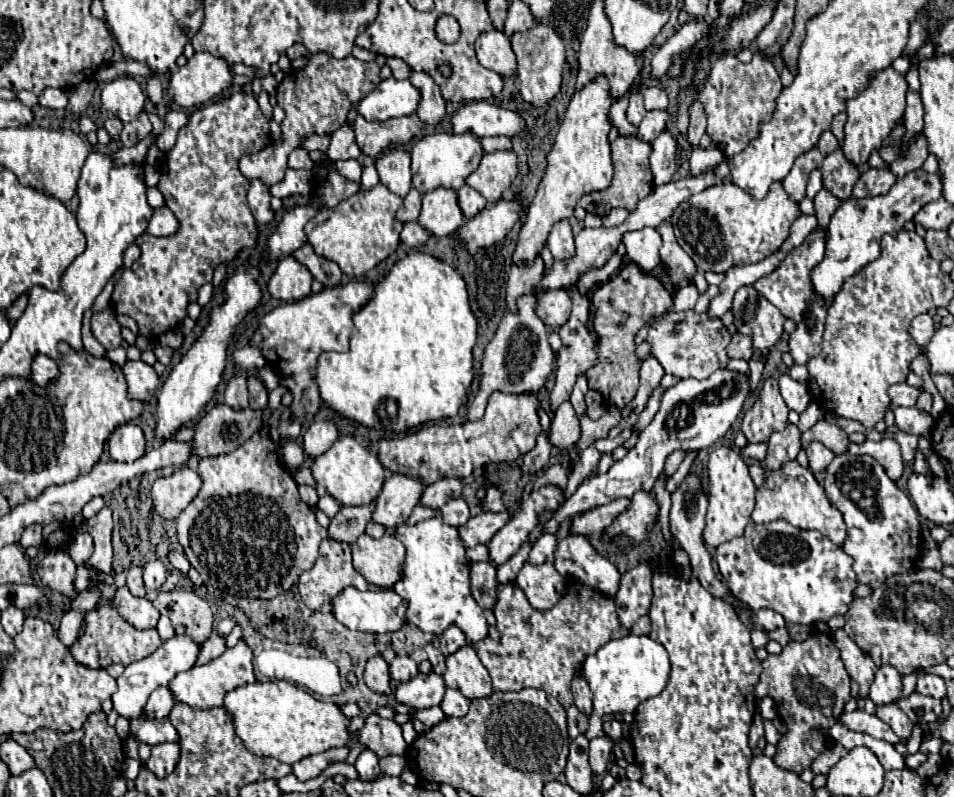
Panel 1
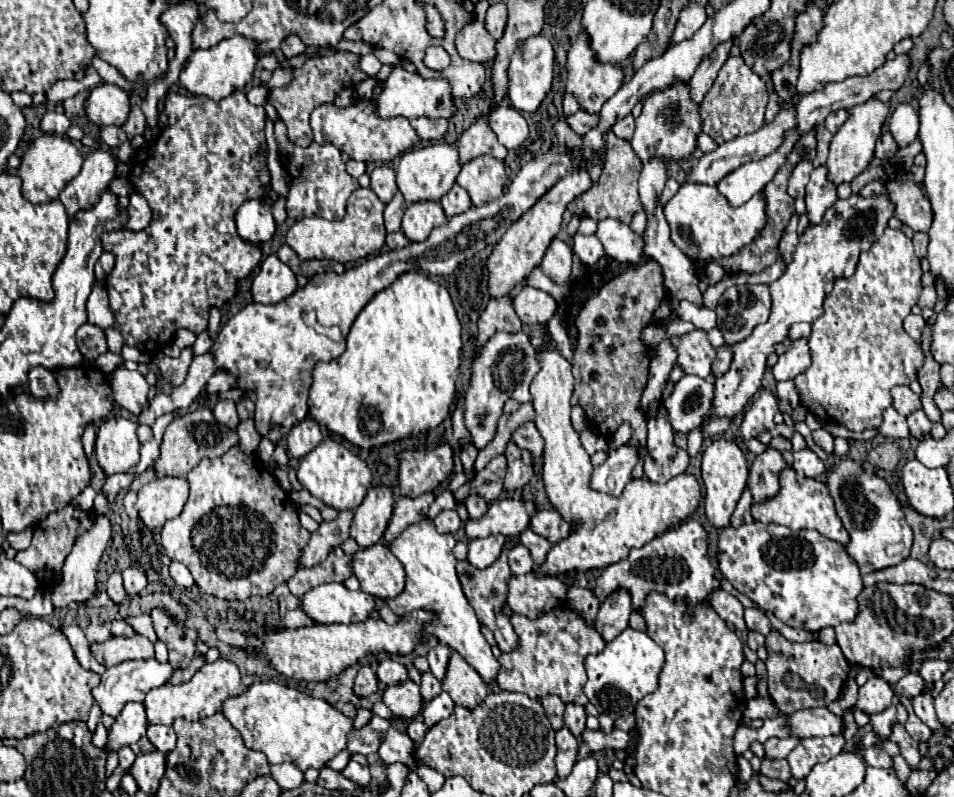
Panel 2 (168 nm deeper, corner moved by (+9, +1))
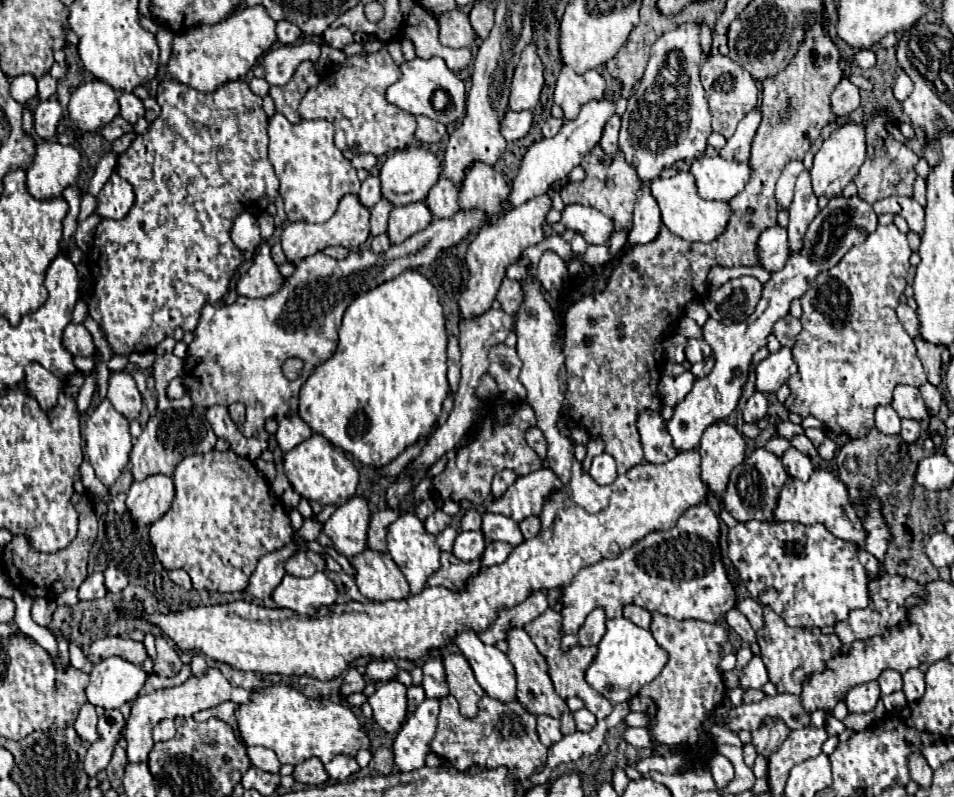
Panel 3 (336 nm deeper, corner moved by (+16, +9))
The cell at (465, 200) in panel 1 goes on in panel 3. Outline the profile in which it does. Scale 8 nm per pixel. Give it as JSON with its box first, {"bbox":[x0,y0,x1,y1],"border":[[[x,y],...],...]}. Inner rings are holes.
{"bbox":[426,176,460,218],"border":[[[440,176],[440,180],[430,188],[426,204],[434,218],[452,218],[460,210],[456,186],[448,178]]]}

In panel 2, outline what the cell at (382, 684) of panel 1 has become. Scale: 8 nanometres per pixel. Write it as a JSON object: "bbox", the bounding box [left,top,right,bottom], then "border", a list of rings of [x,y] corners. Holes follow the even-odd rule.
{"bbox":[355,664,379,698],"border":[[[365,664],[359,672],[357,672],[357,678],[355,678],[355,694],[361,696],[361,698],[367,698],[371,694],[375,694],[379,688],[377,688],[379,680],[377,680],[377,674],[371,670],[369,664]]]}

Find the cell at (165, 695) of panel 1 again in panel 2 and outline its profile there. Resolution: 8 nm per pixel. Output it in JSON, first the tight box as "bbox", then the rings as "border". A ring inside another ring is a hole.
{"bbox":[105,702,147,750],"border":[[[131,702],[115,718],[115,724],[109,730],[105,750],[119,750],[121,746],[137,742],[141,736],[145,736],[145,730],[147,730],[147,714],[143,702]]]}

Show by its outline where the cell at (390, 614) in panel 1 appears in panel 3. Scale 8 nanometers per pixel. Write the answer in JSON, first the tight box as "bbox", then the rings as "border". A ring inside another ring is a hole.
{"bbox":[272,572,338,616],"border":[[[316,572],[310,578],[286,574],[272,592],[272,600],[278,608],[288,608],[304,616],[312,616],[320,606],[334,604],[336,596],[338,590],[324,572]]]}

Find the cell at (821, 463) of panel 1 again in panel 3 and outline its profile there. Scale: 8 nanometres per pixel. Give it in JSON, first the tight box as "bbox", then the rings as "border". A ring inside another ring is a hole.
{"bbox":[782,448,814,480],"border":[[[788,448],[782,456],[782,466],[786,468],[786,472],[796,478],[796,480],[808,480],[814,466],[810,462],[808,456],[804,456],[802,452],[798,452],[796,448]]]}

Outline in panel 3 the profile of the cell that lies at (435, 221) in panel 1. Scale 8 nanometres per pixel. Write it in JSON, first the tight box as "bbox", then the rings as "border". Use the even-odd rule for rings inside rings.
{"bbox":[386,202,432,244],"border":[[[424,202],[398,206],[398,208],[392,208],[390,212],[386,234],[392,240],[392,244],[400,244],[412,234],[424,230],[430,224],[430,220],[432,220],[432,214]]]}

